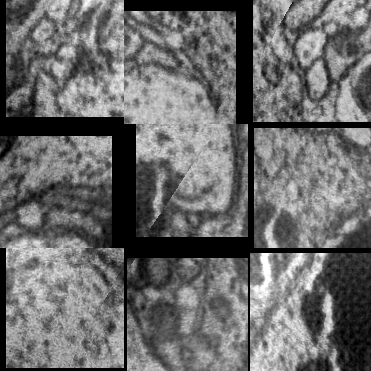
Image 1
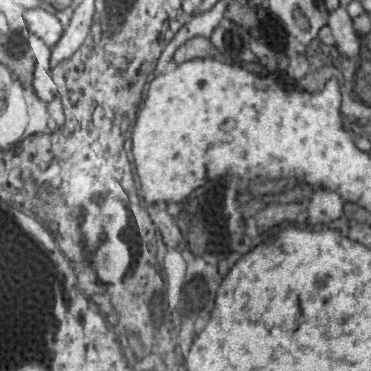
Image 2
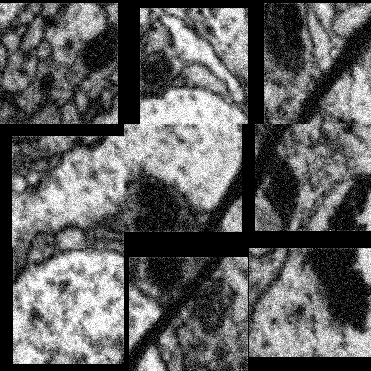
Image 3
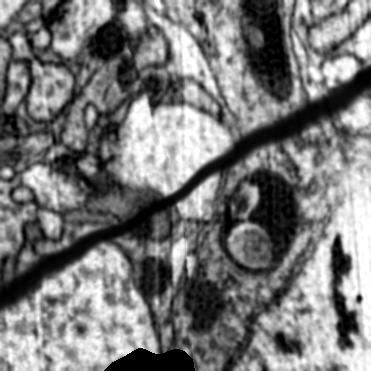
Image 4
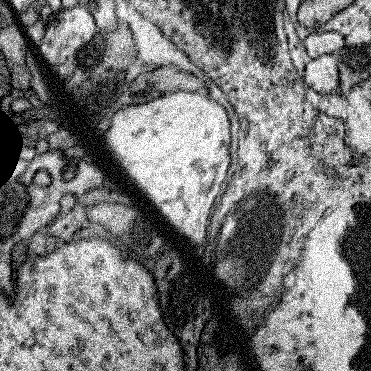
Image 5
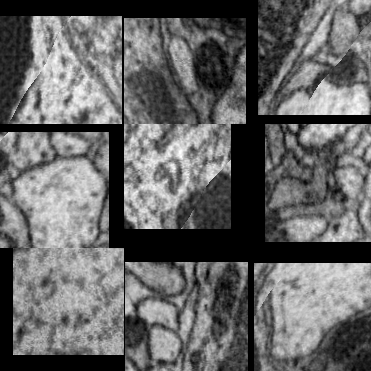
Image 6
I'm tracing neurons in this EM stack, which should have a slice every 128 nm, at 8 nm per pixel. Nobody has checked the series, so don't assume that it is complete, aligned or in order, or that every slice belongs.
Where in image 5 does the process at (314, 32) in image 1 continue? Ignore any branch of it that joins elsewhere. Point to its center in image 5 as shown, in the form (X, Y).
(317, 43)

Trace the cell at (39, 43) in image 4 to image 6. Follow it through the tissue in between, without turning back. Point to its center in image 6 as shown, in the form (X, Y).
(68, 146)

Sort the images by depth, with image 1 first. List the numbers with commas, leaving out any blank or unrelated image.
1, 2, 3, 4, 5, 6

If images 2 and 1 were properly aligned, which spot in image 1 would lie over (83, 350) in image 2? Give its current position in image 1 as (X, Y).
(294, 353)

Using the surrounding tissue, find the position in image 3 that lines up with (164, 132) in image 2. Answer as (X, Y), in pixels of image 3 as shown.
(211, 138)

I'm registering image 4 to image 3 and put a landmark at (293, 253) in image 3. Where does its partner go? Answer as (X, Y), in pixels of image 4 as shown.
(294, 274)

